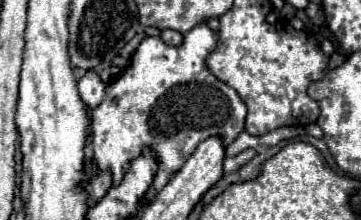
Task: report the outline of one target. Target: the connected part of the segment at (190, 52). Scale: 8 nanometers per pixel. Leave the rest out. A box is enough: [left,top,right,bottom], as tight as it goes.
[91,24,247,204]

